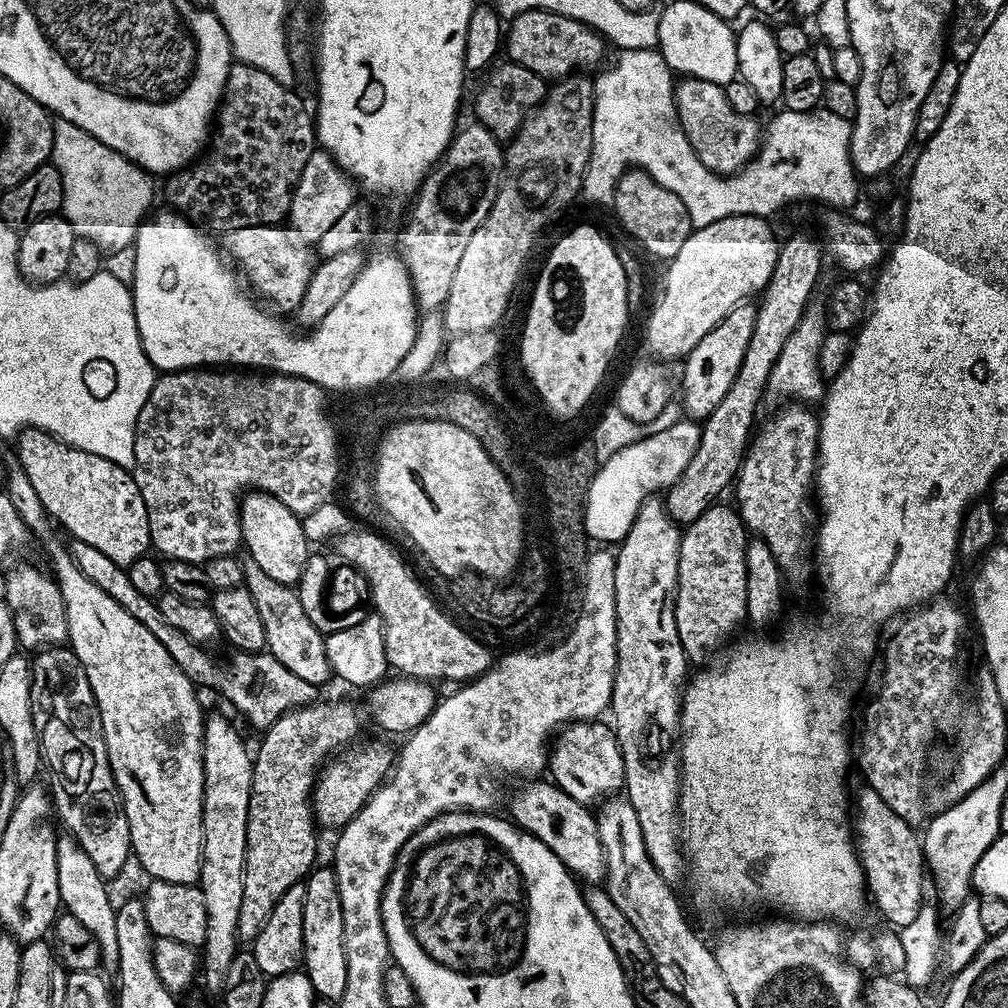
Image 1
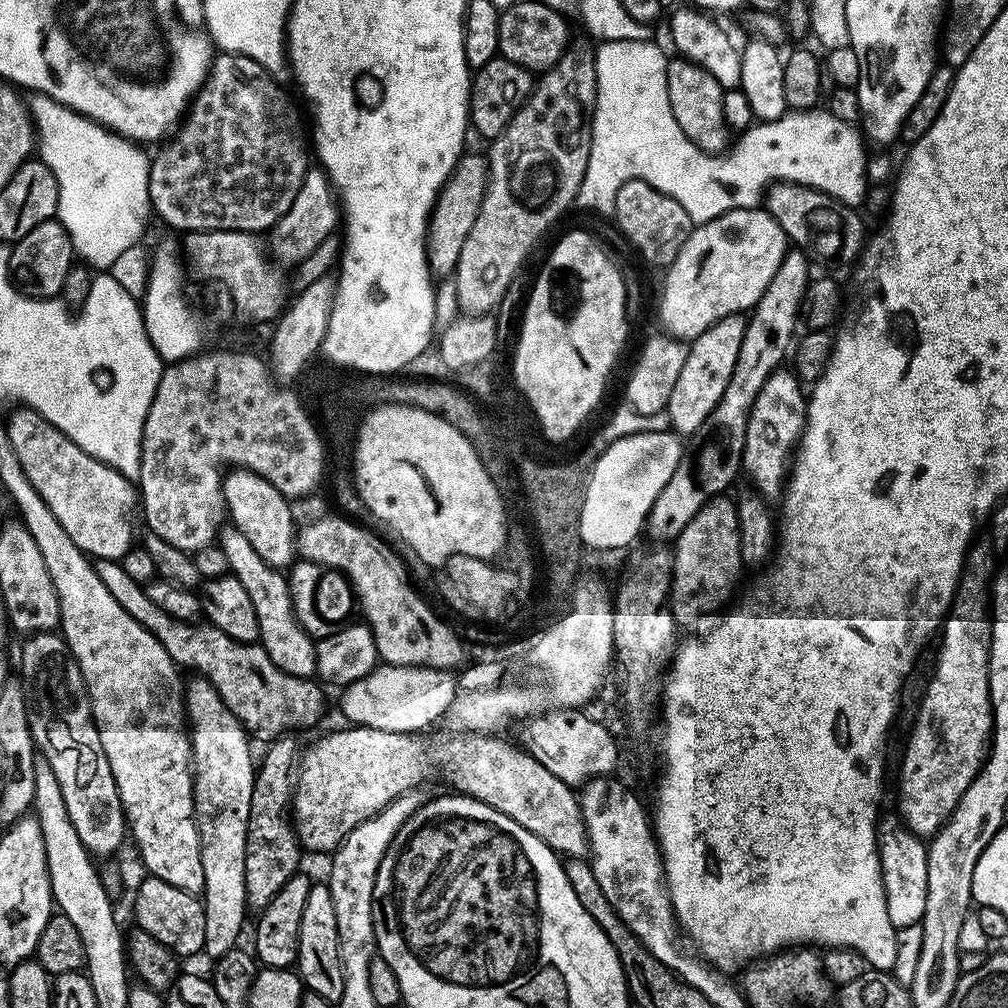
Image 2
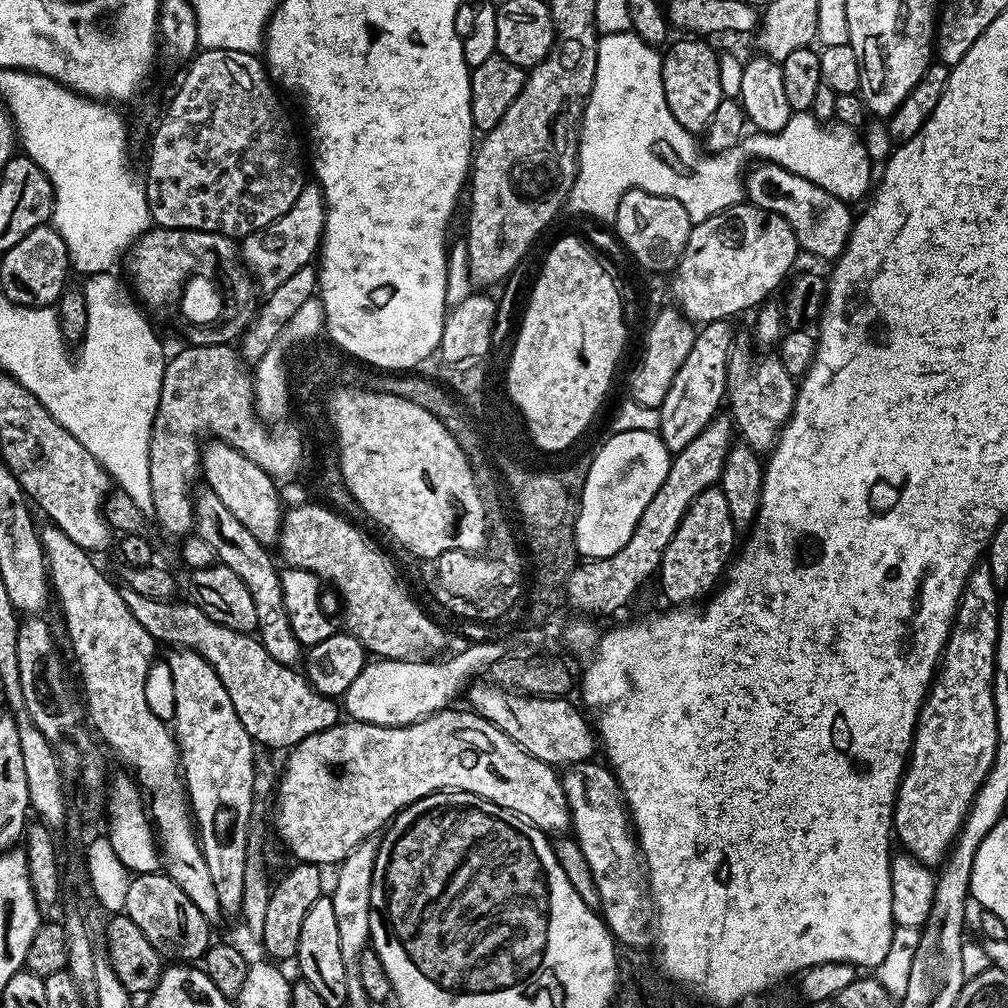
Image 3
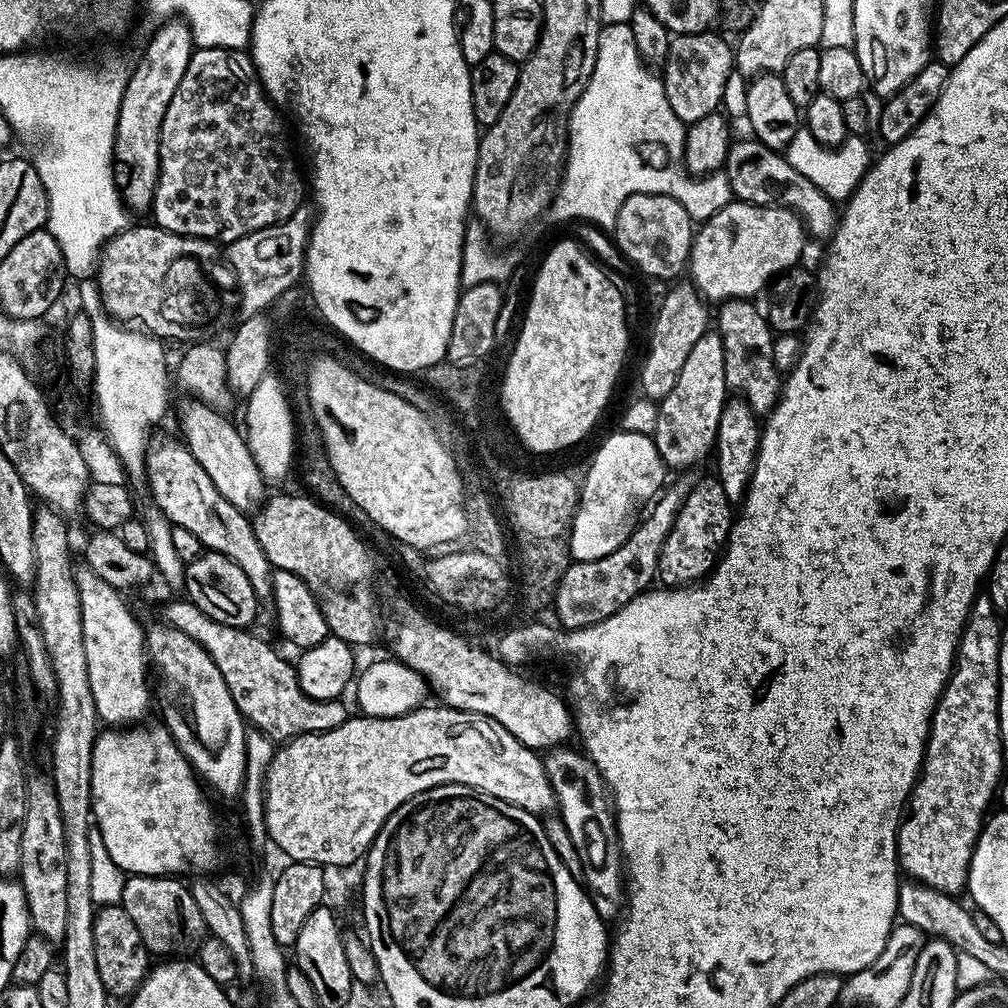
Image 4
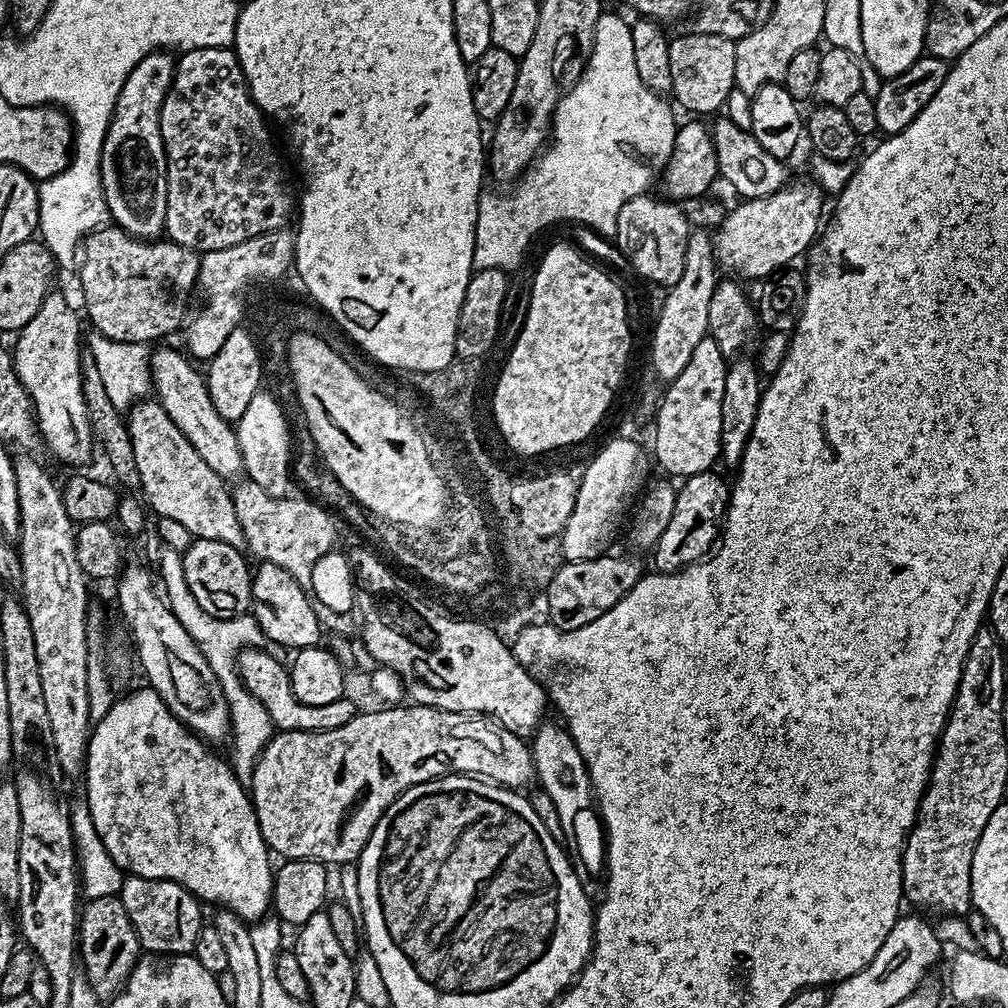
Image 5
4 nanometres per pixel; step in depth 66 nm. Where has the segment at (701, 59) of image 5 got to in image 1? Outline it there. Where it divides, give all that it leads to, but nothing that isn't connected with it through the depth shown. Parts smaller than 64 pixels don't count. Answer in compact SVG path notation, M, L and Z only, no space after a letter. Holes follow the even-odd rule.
M685 76L675 85L674 95L676 119L685 138L690 142L694 154L698 154L702 166L717 176L731 176L740 171L760 151L762 128L756 125L757 117L738 114L734 106L726 102L724 89L715 80Z

